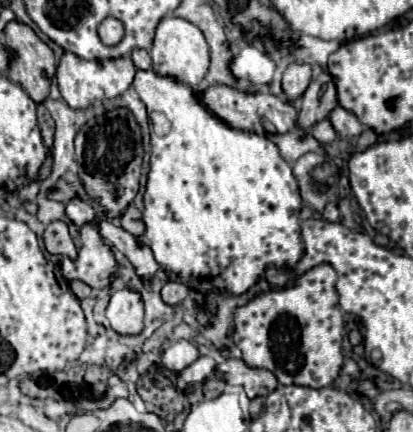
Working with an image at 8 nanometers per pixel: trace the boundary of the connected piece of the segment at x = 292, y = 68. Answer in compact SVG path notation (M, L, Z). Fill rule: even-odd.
M292 62L282 78L282 88L288 98L298 98L308 88L312 78L312 66L308 62Z

